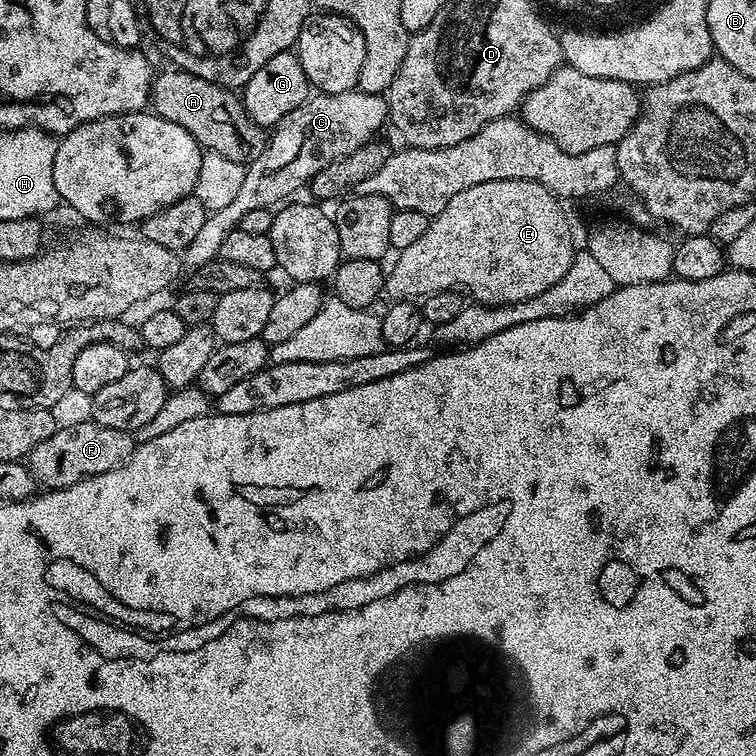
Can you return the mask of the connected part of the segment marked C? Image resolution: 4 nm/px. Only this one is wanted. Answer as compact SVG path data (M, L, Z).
M357 89L343 91L342 94L313 93L308 100L286 114L285 118L279 120L269 135L267 144L261 154L251 161L246 167L242 180L241 189L237 196L225 207L225 209L209 213L206 222L202 224L200 233L190 242L190 246L182 253L183 265L190 270L200 268L219 257L222 242L226 234L239 227L244 214L250 210L274 208L287 201L296 190L304 187L311 181L314 174L325 169L330 162L353 153L362 145L369 143L373 136L382 126L387 123L388 103L387 99L379 93L361 92Z

